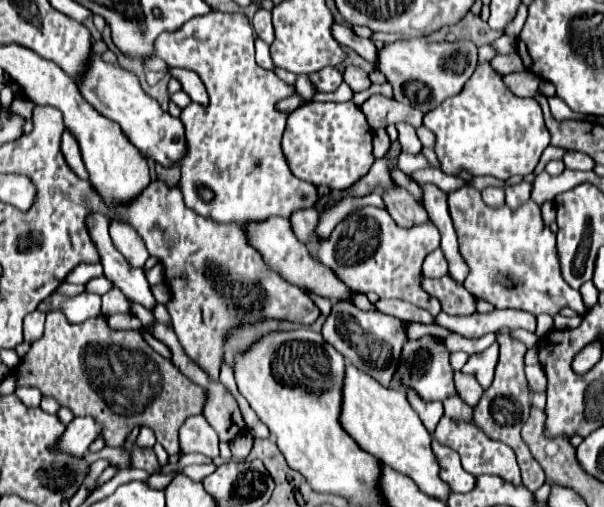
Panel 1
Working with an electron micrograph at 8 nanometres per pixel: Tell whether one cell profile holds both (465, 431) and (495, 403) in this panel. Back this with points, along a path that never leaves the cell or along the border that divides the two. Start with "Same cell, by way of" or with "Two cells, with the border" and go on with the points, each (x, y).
Two cells, with the border (471, 417), (473, 417), (476, 425), (483, 429), (490, 439), (501, 441), (513, 449), (521, 471), (523, 485)

